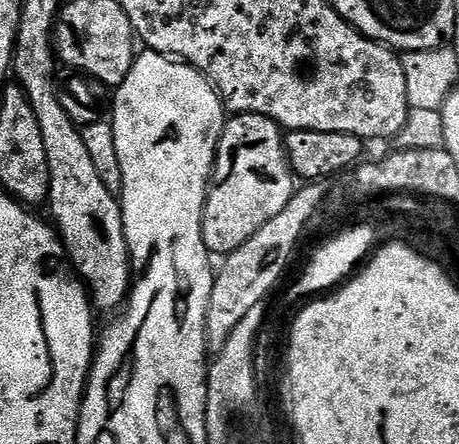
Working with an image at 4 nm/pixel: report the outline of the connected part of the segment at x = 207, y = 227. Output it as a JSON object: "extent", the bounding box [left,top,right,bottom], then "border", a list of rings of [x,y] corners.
{"extent":[202,113,298,255],"border":[[[238,113],[225,120],[202,219],[202,239],[209,254],[227,255],[242,247],[296,194],[298,181],[284,150],[284,138],[281,125],[266,115]]]}

